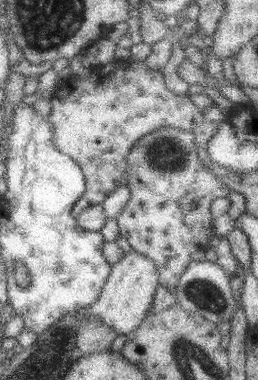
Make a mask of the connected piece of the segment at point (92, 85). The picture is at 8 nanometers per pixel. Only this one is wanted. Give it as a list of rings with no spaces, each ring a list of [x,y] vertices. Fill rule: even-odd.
[[[115,59],[114,64],[96,67],[89,78],[66,76],[51,97],[51,115],[48,117],[54,134],[55,146],[82,168],[85,176],[85,193],[72,208],[71,214],[77,218],[86,207],[102,204],[115,190],[116,182],[125,176],[127,157],[132,146],[145,135],[161,127],[176,127],[182,131],[189,131],[194,135],[199,158],[206,168],[222,172],[221,167],[214,164],[207,154],[207,141],[218,131],[221,121],[208,121],[203,116],[203,110],[196,107],[188,94],[176,95],[168,90],[164,84],[161,70],[149,70],[144,61],[129,59]]]

